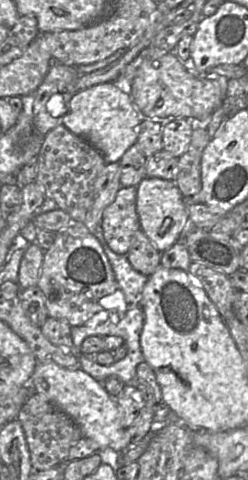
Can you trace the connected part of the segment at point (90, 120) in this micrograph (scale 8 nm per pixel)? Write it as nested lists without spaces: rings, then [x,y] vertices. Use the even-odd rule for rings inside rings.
[[[105,82],[77,92],[67,104],[62,124],[89,141],[109,164],[118,162],[127,149],[136,143],[141,121],[132,106],[131,97],[113,82]]]

